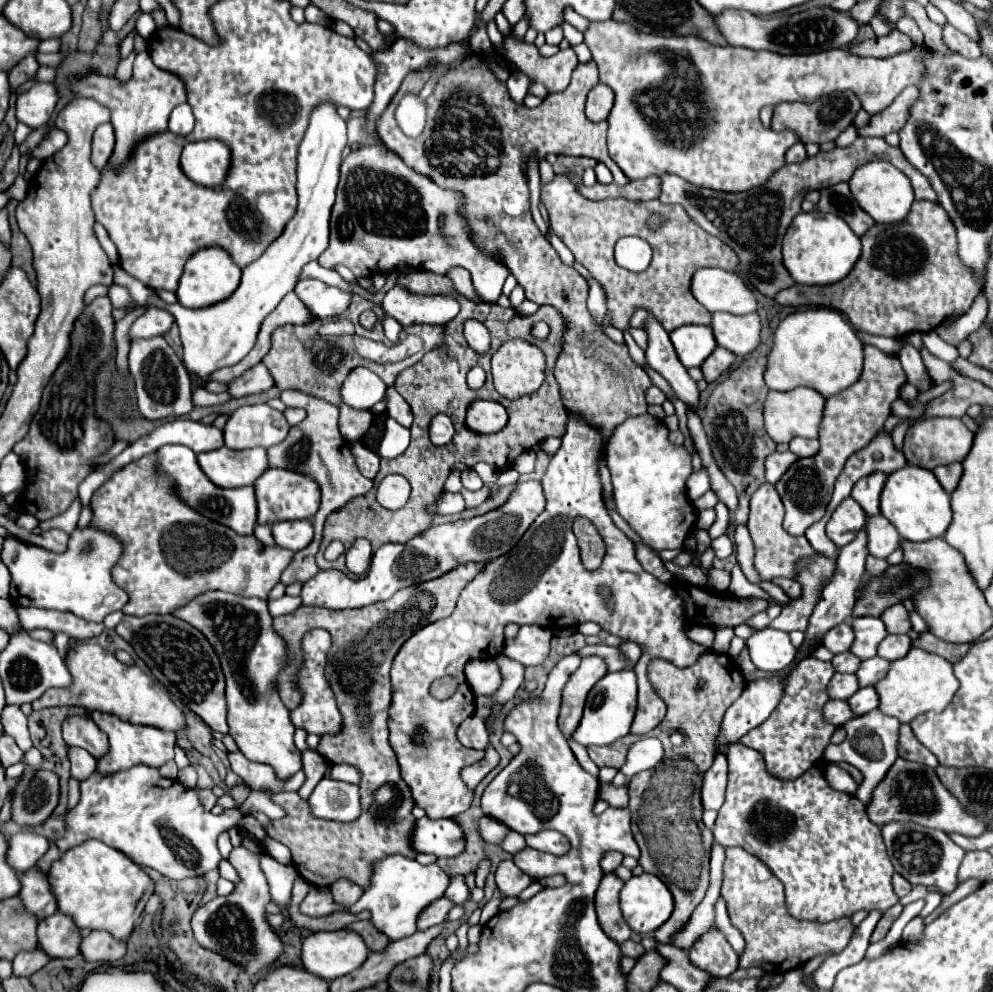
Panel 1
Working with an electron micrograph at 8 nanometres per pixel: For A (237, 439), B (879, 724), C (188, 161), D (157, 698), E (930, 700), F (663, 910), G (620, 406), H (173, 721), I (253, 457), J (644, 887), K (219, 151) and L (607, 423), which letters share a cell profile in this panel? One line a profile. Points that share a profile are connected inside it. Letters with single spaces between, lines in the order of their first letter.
A
B
C K
D H
E
F J
G L
I

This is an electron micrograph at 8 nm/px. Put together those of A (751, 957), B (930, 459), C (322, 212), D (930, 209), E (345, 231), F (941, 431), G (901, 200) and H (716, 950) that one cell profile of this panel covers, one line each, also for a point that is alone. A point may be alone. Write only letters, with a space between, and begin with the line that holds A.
A
B F
C
D
E
G
H

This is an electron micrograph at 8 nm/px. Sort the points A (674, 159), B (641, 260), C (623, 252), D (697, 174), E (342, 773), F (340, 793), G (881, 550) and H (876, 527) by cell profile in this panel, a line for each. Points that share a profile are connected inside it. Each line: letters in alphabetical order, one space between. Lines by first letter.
A D
B C
E
F
G H

